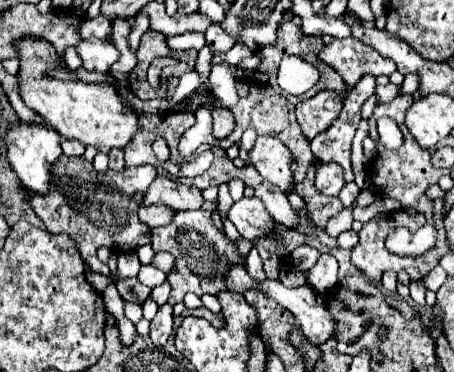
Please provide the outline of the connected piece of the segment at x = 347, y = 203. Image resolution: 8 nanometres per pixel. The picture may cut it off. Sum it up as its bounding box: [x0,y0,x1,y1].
[338,183,362,207]

